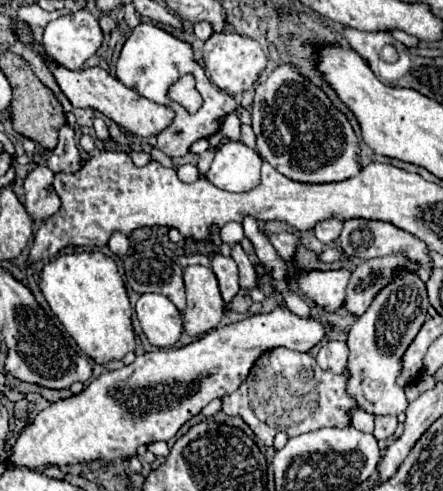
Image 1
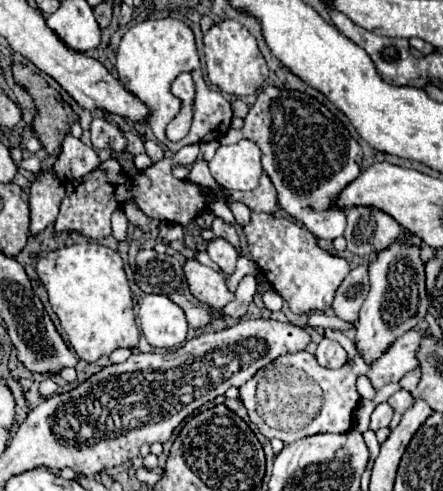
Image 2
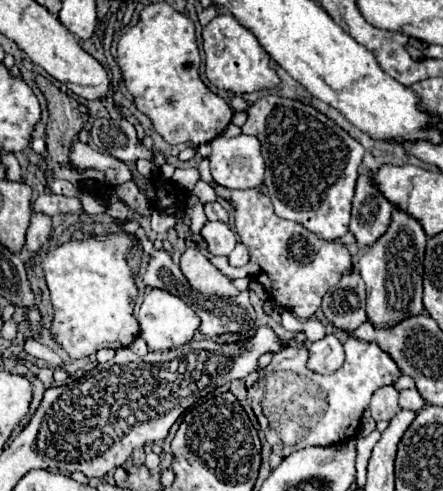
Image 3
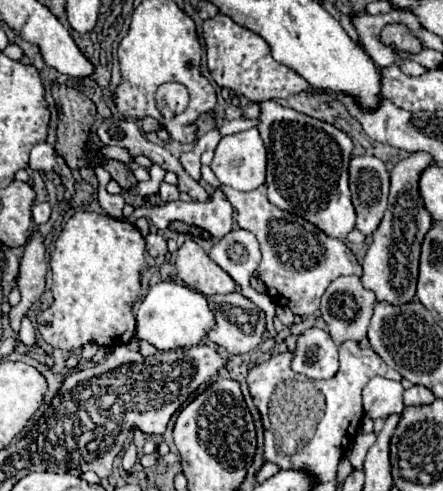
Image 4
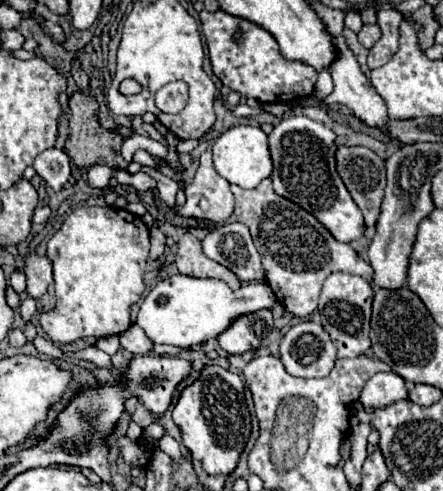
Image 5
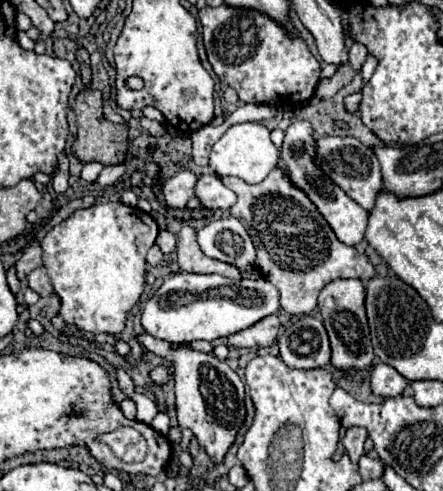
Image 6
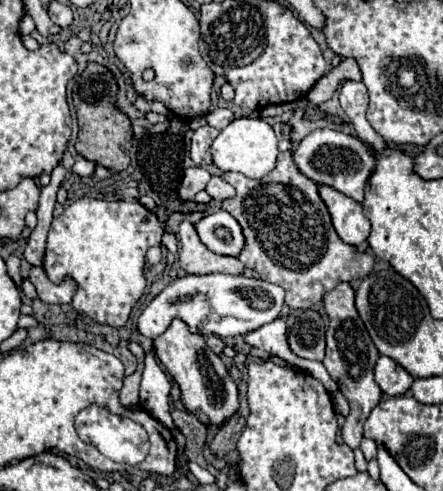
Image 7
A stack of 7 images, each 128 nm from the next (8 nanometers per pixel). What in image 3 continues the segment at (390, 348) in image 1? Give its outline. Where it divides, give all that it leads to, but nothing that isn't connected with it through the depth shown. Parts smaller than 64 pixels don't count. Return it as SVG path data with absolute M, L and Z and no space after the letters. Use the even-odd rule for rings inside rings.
M392 206L392 220L384 236L376 240L374 246L366 250L366 254L358 262L358 272L366 282L366 312L368 320L376 326L392 326L412 314L422 314L422 274L424 274L424 248L426 248L426 232L422 224L408 216L408 212ZM402 390L402 394L400 394L400 408L418 412L424 406L426 406L426 400L420 396L418 390Z

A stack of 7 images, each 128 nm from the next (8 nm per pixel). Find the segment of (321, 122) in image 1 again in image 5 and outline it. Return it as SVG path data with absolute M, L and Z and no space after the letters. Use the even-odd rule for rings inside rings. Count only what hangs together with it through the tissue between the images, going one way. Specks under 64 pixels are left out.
M288 116L274 126L268 140L274 162L272 182L276 194L290 198L304 210L312 212L338 242L352 242L362 238L366 230L362 212L336 172L336 134L324 124L314 122L306 116Z

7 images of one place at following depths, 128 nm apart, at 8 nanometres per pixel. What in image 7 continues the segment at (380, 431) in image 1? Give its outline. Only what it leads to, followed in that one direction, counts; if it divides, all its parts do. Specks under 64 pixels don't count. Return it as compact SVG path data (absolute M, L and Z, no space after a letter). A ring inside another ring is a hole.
M388 356L378 358L376 368L374 368L374 376L376 376L376 382L382 388L382 392L388 396L406 394L414 382L414 378L398 362L394 362Z

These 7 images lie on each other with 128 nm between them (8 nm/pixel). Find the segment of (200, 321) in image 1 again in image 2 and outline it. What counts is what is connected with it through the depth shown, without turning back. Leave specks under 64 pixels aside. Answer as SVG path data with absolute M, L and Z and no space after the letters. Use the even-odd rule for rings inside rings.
M194 258L186 260L184 274L186 274L186 280L188 280L190 292L198 300L210 304L212 308L220 310L230 300L234 300L234 294L228 290L224 276L218 274L218 272L214 272L212 268L200 264L198 260L194 260Z

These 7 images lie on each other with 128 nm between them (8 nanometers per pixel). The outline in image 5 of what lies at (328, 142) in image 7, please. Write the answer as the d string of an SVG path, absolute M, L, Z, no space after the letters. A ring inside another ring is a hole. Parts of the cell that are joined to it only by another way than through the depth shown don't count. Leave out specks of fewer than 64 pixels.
M338 146L336 148L336 170L346 184L348 192L352 194L354 202L364 214L366 226L374 226L378 216L380 216L380 204L384 196L384 186L386 186L386 170L384 170L384 160L374 154L370 148L362 146Z

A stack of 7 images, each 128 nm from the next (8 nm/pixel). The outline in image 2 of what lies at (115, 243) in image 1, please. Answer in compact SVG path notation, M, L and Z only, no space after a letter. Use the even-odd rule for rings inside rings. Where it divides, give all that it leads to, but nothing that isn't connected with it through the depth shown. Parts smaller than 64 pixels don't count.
M116 210L112 214L112 234L116 240L126 240L127 239L127 229L128 229L128 218L126 214L120 210Z

